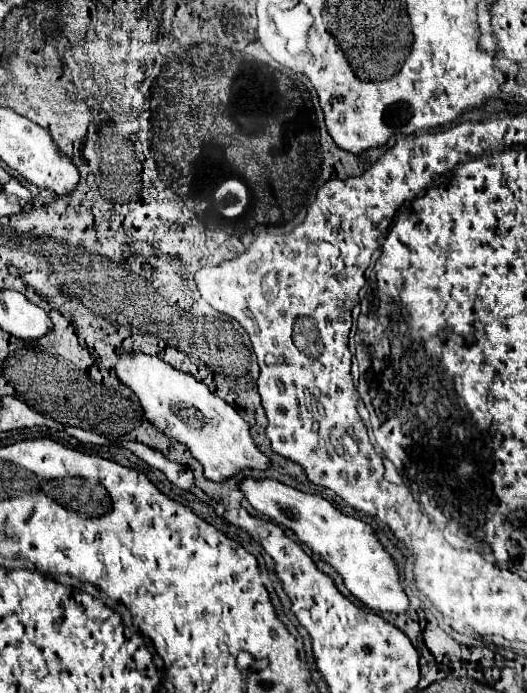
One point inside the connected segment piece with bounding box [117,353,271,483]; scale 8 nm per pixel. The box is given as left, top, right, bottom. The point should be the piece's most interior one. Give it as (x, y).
(176, 403)

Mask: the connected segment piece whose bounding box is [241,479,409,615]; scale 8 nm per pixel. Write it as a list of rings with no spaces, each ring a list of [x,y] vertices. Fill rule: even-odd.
[[[245,479],[241,483],[241,493],[247,497],[255,511],[263,513],[281,527],[293,529],[301,543],[309,545],[309,549],[331,563],[343,577],[345,587],[369,609],[395,615],[403,615],[409,611],[409,597],[405,595],[405,589],[399,581],[397,565],[383,543],[377,539],[373,527],[351,515],[341,513],[331,501],[319,495],[301,493],[273,479]]]

